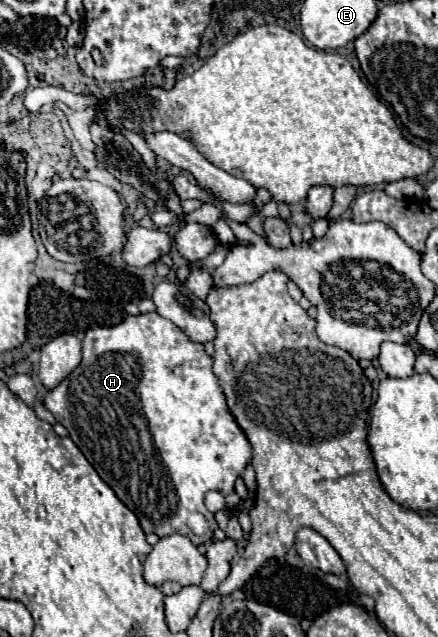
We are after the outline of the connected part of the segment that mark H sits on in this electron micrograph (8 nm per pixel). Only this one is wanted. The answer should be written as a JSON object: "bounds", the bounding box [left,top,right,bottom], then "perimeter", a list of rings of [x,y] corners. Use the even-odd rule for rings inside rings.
{"bounds":[44,312,252,546],"perimeter":[[[158,312],[152,314],[140,314],[140,316],[126,316],[120,324],[116,326],[102,326],[102,328],[92,328],[86,332],[84,342],[82,342],[82,362],[78,364],[78,368],[66,378],[62,380],[54,390],[46,392],[44,398],[44,406],[54,414],[54,418],[70,432],[72,442],[82,450],[82,454],[86,456],[86,460],[94,466],[94,470],[98,472],[98,476],[114,490],[114,494],[136,514],[136,518],[140,520],[140,526],[146,534],[154,532],[160,538],[170,536],[170,534],[184,534],[188,536],[196,546],[200,544],[208,544],[212,540],[214,530],[218,528],[214,514],[206,510],[204,506],[204,496],[210,490],[218,490],[222,496],[234,492],[234,482],[242,476],[244,468],[250,464],[252,460],[252,446],[248,444],[244,432],[240,430],[240,426],[236,424],[234,416],[230,414],[226,400],[224,400],[224,392],[220,392],[218,380],[212,372],[212,358],[204,352],[202,344],[190,342],[188,336],[184,336],[184,332],[180,332],[170,320],[164,320]],[[192,512],[202,512],[206,516],[206,520],[210,522],[210,532],[206,532],[204,536],[196,536],[190,532],[190,528],[186,526],[186,520]]]}

